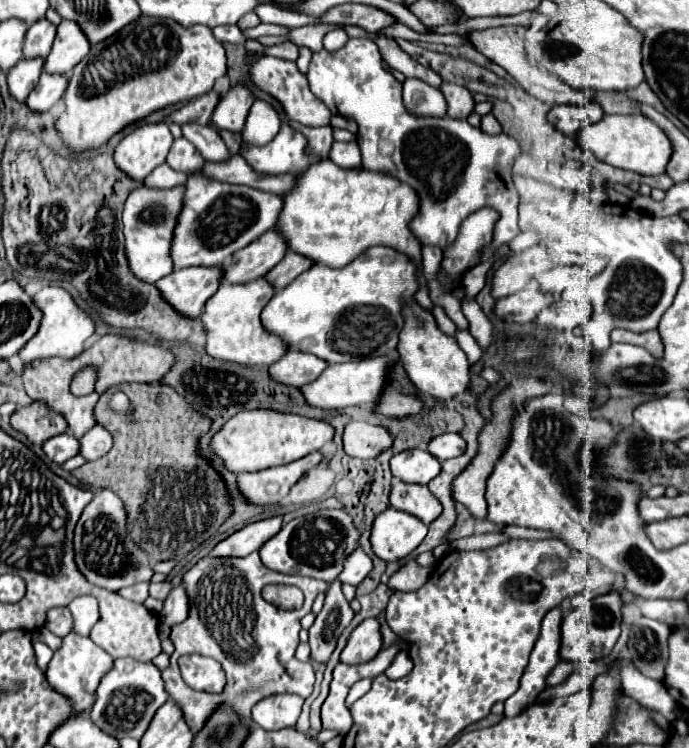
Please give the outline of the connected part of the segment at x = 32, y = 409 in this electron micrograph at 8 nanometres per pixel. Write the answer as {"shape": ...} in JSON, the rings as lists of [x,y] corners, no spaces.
{"shape":[[[31,403],[17,409],[11,415],[11,427],[23,433],[33,445],[43,445],[47,439],[67,429],[65,421],[57,413],[45,409],[45,405],[41,403]]]}

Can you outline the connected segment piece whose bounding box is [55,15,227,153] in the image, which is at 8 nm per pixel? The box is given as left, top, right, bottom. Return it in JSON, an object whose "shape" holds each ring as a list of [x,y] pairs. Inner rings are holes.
{"shape":[[[143,15],[121,33],[93,45],[89,55],[73,69],[63,95],[65,113],[55,119],[55,131],[67,149],[75,153],[95,151],[109,141],[109,135],[127,125],[163,107],[209,93],[213,83],[225,75],[225,63],[225,49],[209,27],[193,25],[185,29],[173,19]]]}

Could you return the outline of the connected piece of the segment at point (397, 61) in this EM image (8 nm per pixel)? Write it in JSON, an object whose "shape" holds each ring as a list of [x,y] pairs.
{"shape":[[[379,37],[379,39],[375,39],[375,41],[377,41],[377,45],[379,45],[379,49],[381,49],[383,57],[385,57],[385,61],[387,61],[393,69],[405,73],[405,77],[425,81],[427,85],[431,85],[431,87],[435,87],[435,89],[441,87],[441,77],[437,77],[437,73],[433,73],[431,69],[425,69],[423,65],[417,65],[409,55],[401,53],[401,49],[397,47],[395,41],[389,41],[389,39],[383,39],[383,37]]]}

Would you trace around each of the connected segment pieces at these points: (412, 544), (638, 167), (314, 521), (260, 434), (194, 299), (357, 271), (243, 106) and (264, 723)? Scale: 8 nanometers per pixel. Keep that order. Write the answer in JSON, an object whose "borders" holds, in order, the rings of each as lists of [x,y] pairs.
{"borders":[[[[393,507],[379,513],[371,527],[371,545],[377,557],[389,561],[403,559],[425,539],[427,525],[409,513]]],[[[605,115],[601,121],[585,127],[579,137],[579,145],[591,151],[599,161],[613,165],[617,169],[633,171],[639,175],[659,175],[671,157],[671,143],[661,127],[643,115]]],[[[321,509],[283,525],[277,535],[263,543],[259,555],[263,565],[273,571],[333,581],[343,569],[345,557],[357,547],[357,541],[359,533],[343,509]]],[[[261,409],[261,411],[249,411],[231,417],[213,435],[209,449],[213,455],[217,455],[223,461],[223,465],[229,471],[241,473],[241,471],[261,471],[265,467],[291,463],[313,451],[319,451],[331,439],[333,439],[333,427],[325,421]]],[[[187,267],[169,273],[155,283],[161,297],[187,319],[201,315],[205,301],[221,283],[221,267]]],[[[369,247],[357,259],[341,269],[313,265],[303,271],[283,291],[277,291],[261,313],[261,325],[283,339],[289,351],[303,351],[321,357],[325,363],[345,363],[369,357],[389,355],[397,347],[397,335],[403,327],[401,305],[417,291],[413,261],[391,247]]],[[[237,85],[221,95],[221,105],[213,111],[211,123],[219,129],[241,133],[249,107],[253,105],[253,95],[247,87]]],[[[293,693],[263,697],[251,711],[251,717],[263,729],[285,729],[297,723],[303,697]]]]}

